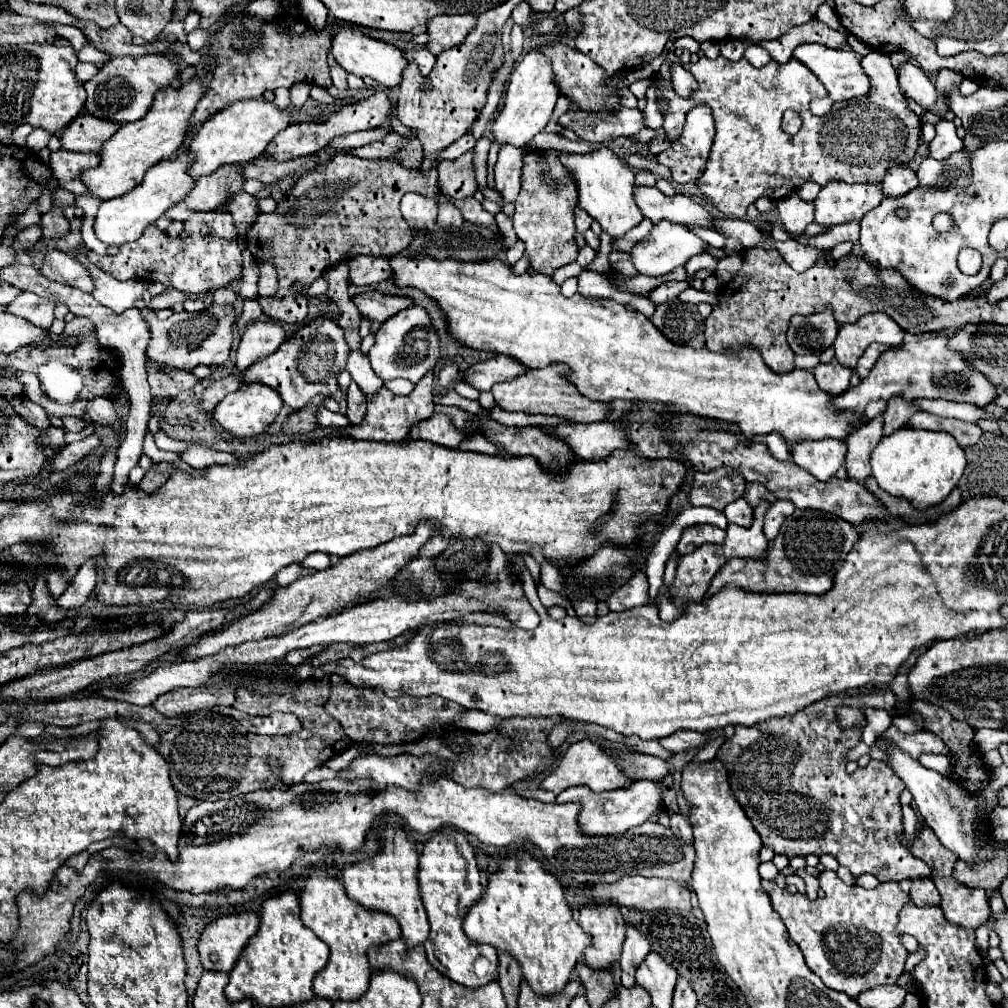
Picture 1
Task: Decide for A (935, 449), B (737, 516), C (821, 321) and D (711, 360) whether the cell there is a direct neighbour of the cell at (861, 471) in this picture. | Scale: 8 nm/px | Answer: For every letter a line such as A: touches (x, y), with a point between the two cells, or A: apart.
A: touches (870, 455)
B: apart
C: apart
D: touches (855, 428)

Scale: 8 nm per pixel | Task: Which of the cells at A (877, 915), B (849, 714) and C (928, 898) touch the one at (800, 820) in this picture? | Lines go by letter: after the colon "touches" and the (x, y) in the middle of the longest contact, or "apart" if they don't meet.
A: touches (890, 881)
B: touches (841, 726)
C: touches (921, 877)

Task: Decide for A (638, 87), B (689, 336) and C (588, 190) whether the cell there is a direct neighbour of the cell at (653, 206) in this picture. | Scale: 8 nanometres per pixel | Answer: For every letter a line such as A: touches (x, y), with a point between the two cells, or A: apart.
A: apart
B: apart
C: touches (635, 202)

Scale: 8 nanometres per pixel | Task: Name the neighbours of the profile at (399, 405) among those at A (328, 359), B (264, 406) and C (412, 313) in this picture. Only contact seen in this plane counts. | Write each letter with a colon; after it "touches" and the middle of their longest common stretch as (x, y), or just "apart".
A: apart
B: apart
C: touches (424, 376)

